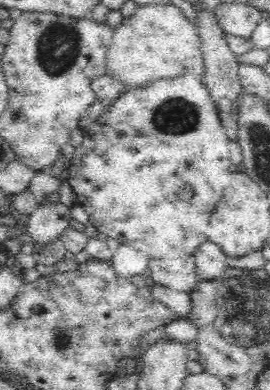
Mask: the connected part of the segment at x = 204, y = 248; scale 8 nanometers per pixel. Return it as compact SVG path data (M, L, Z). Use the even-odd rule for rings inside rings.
M208 240L203 242L193 256L199 282L218 278L228 268L226 265L227 257L222 248Z

